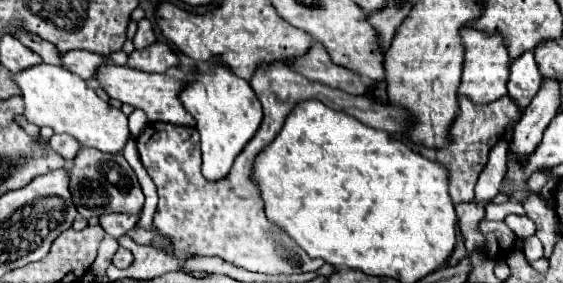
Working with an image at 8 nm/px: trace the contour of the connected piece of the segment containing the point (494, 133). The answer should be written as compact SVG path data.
M458 96L460 102L460 116L452 124L452 144L448 148L420 148L420 154L432 162L440 162L448 170L448 188L450 188L450 198L452 202L468 202L474 198L474 186L488 162L488 152L492 146L504 136L504 130L508 124L516 124L518 118L522 116L520 108L510 96L502 96L494 102L488 104L472 104L468 98Z

